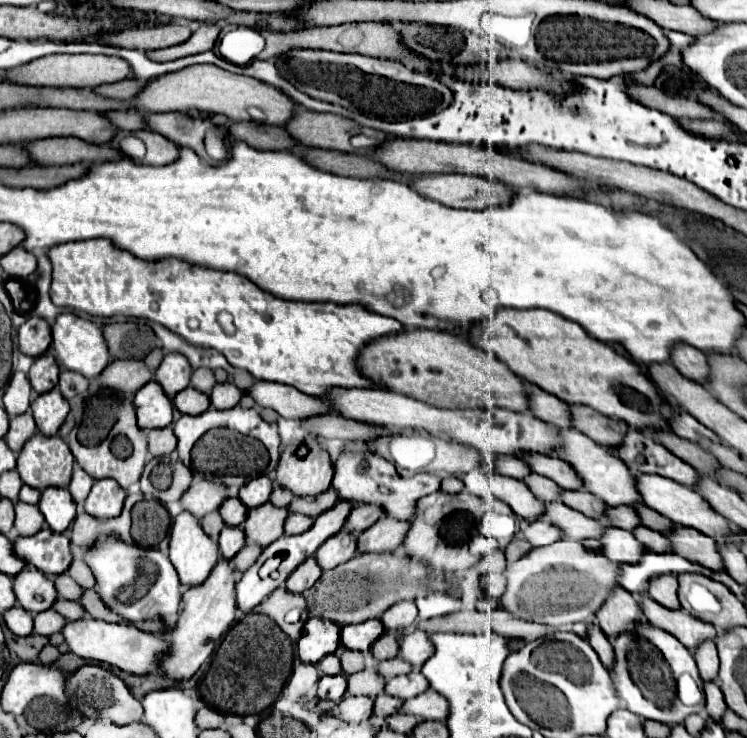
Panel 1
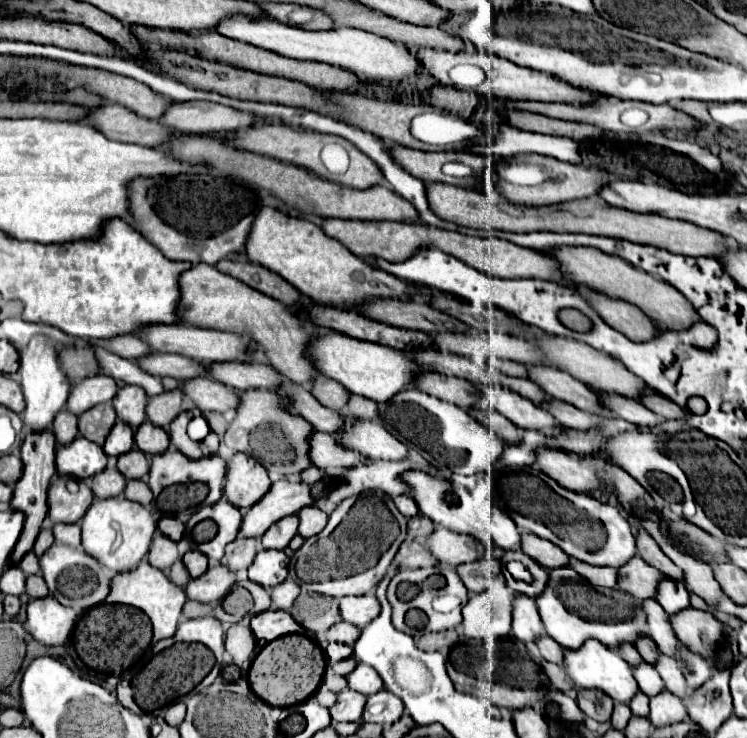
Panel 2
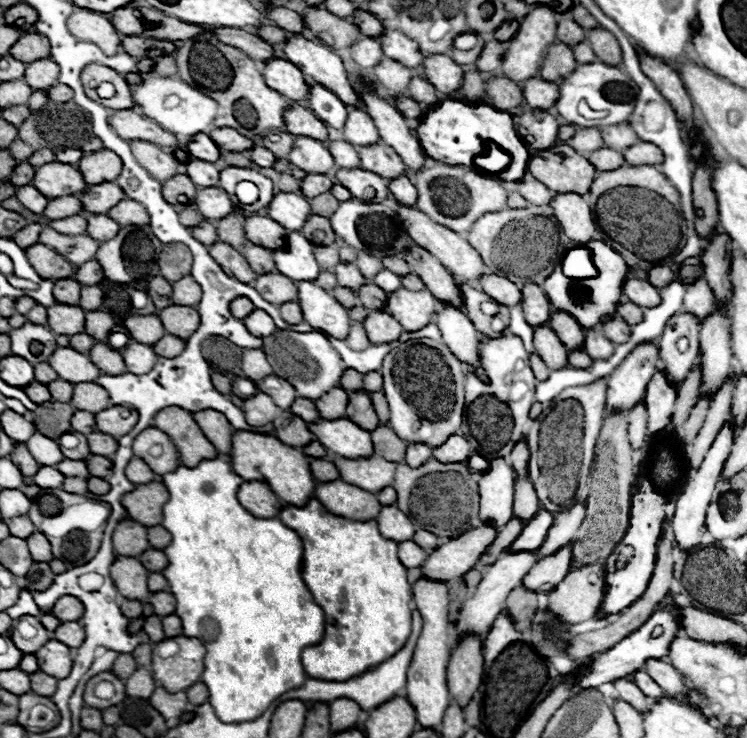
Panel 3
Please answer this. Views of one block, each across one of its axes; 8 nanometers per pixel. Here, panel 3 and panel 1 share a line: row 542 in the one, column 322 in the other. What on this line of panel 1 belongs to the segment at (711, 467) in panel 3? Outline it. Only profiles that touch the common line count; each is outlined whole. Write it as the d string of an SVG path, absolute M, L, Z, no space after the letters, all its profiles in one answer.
M336 674L336 676L324 676L318 686L318 698L320 700L338 700L346 692L346 676Z

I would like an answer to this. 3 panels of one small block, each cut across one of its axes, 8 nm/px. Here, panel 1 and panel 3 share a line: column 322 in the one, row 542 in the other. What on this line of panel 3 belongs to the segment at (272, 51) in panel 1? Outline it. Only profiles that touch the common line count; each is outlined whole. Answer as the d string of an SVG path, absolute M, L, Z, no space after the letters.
M42 532L30 534L26 538L26 542L28 542L28 548L30 548L30 554L32 554L34 562L50 562L54 558L52 550L50 550L50 542Z

